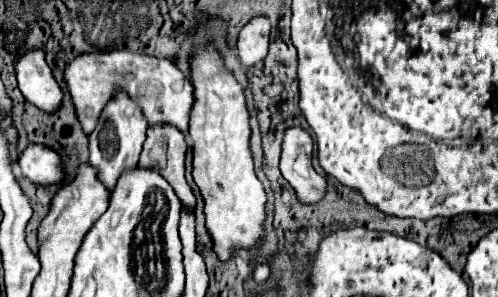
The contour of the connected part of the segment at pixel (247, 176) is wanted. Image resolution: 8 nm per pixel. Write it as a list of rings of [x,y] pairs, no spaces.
[[[214,46],[194,54],[194,112],[190,112],[190,140],[194,152],[194,182],[204,198],[206,228],[214,240],[214,250],[224,262],[234,254],[234,246],[254,248],[262,238],[266,192],[254,174],[252,152],[248,148],[250,126],[242,86],[224,68]]]

